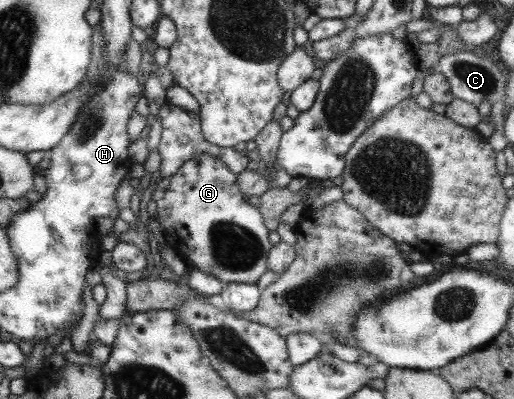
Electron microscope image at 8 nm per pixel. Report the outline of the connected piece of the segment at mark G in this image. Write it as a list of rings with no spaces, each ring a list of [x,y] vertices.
[[[200,154],[186,160],[171,177],[156,178],[148,197],[155,202],[155,217],[162,226],[165,242],[188,266],[216,276],[223,283],[255,284],[267,270],[267,254],[272,244],[268,241],[268,229],[262,223],[260,211],[246,203],[236,178],[237,175],[233,175],[220,160],[208,154]]]

